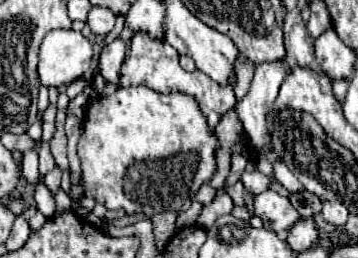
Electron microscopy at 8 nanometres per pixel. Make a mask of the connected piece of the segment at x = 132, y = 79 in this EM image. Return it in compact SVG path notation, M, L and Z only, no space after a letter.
M143 30L135 32L135 36L131 38L131 46L129 46L127 58L125 58L123 68L121 68L121 86L137 86L137 84L143 84L143 86L147 86L147 88L151 88L155 92L161 92L161 94L183 92L187 96L193 96L197 100L199 110L205 116L207 126L211 130L217 126L217 122L221 120L221 116L237 104L237 98L235 98L235 82L237 82L235 74L231 74L231 86L219 86L217 82L213 82L207 74L203 74L199 70L185 72L179 66L177 50L169 42L165 42L163 38L151 38Z

